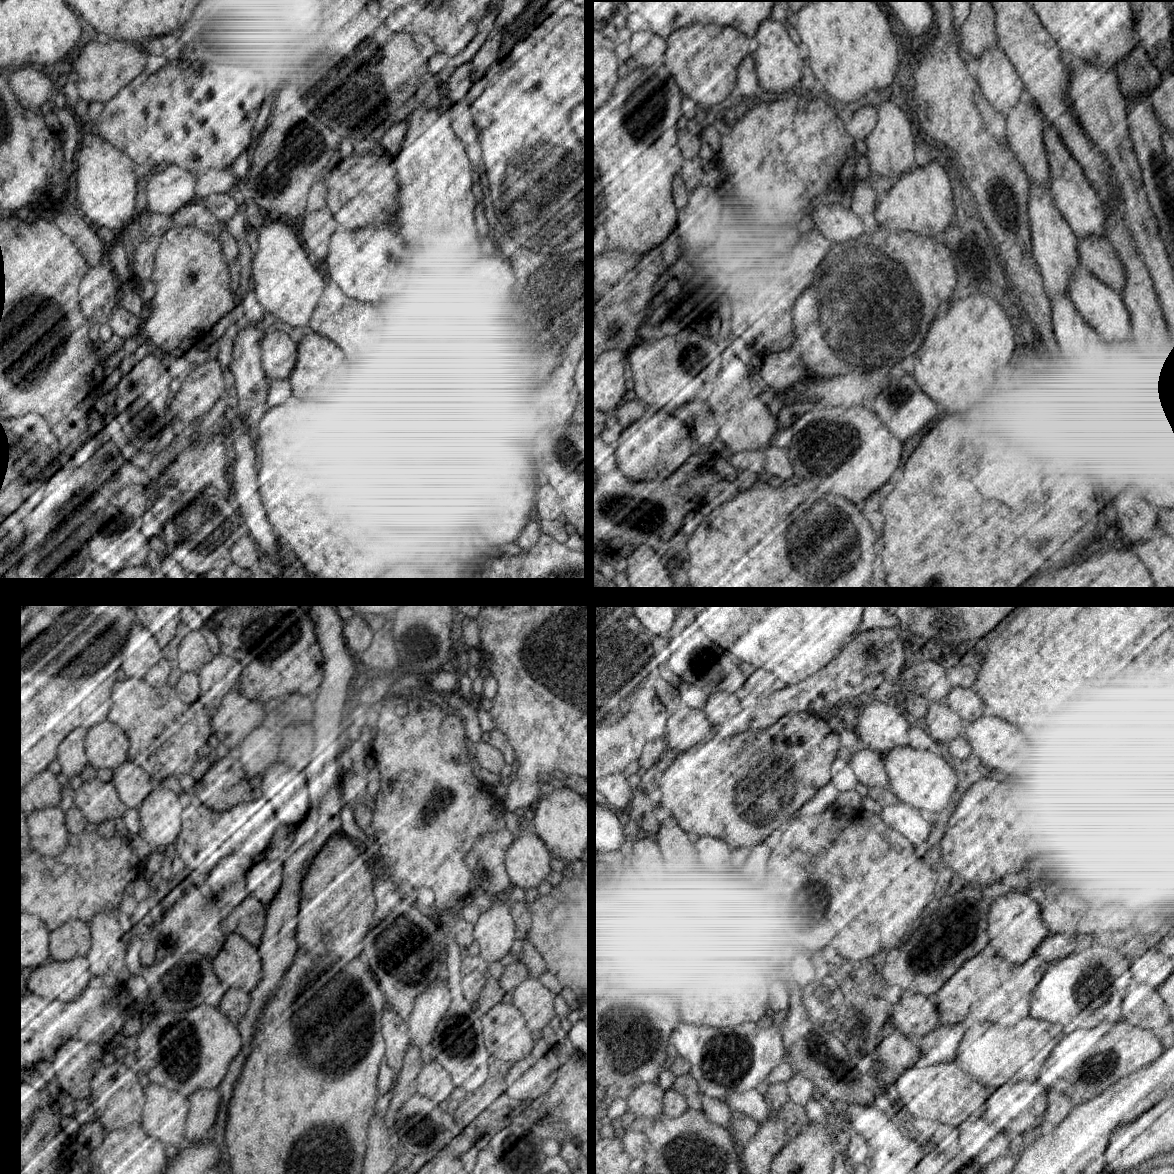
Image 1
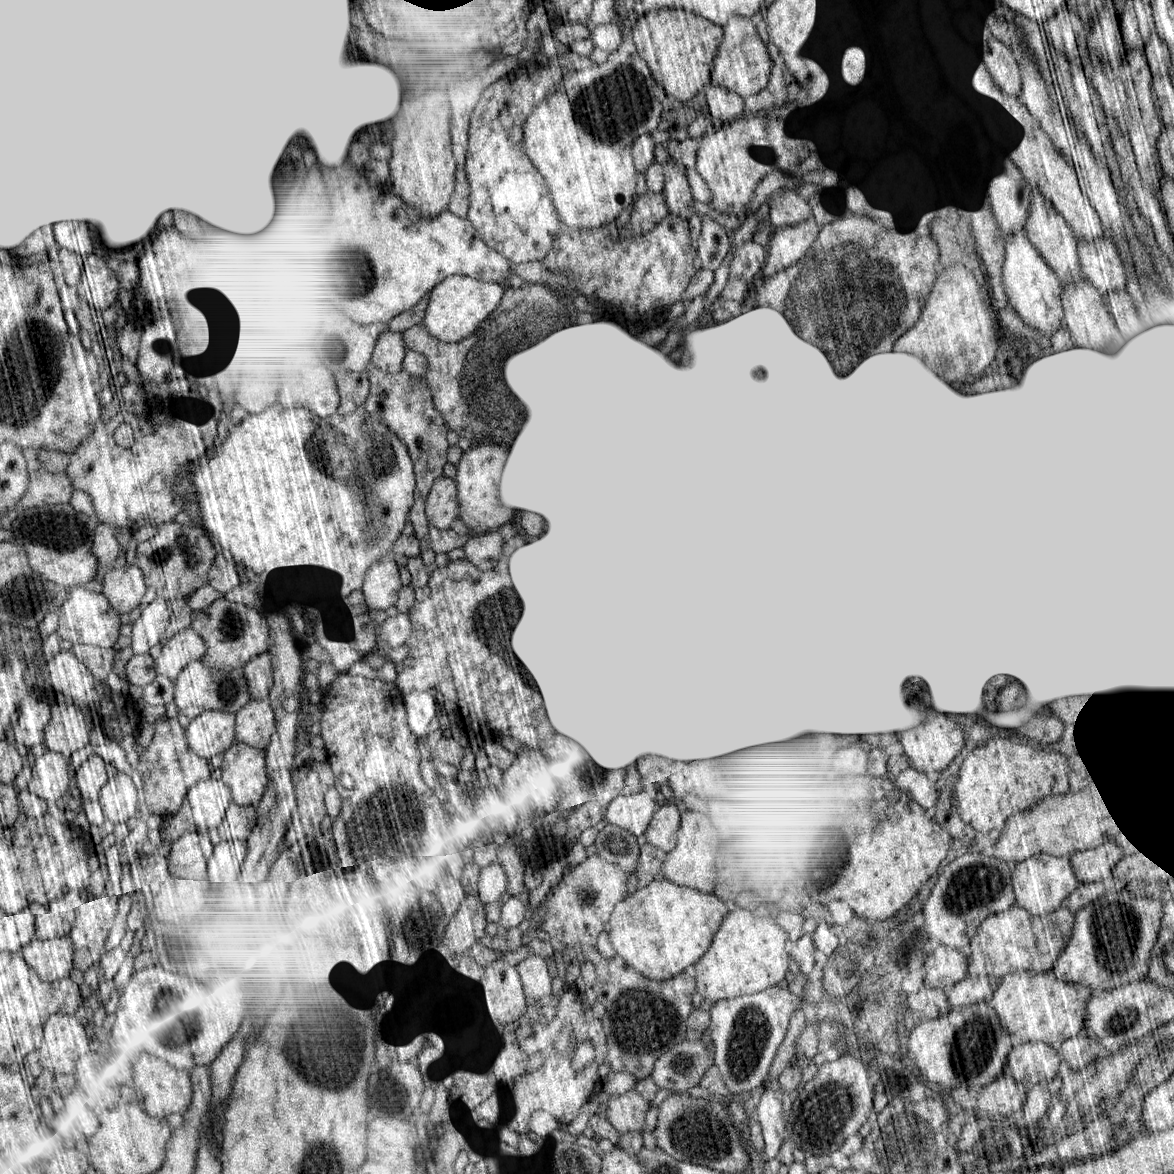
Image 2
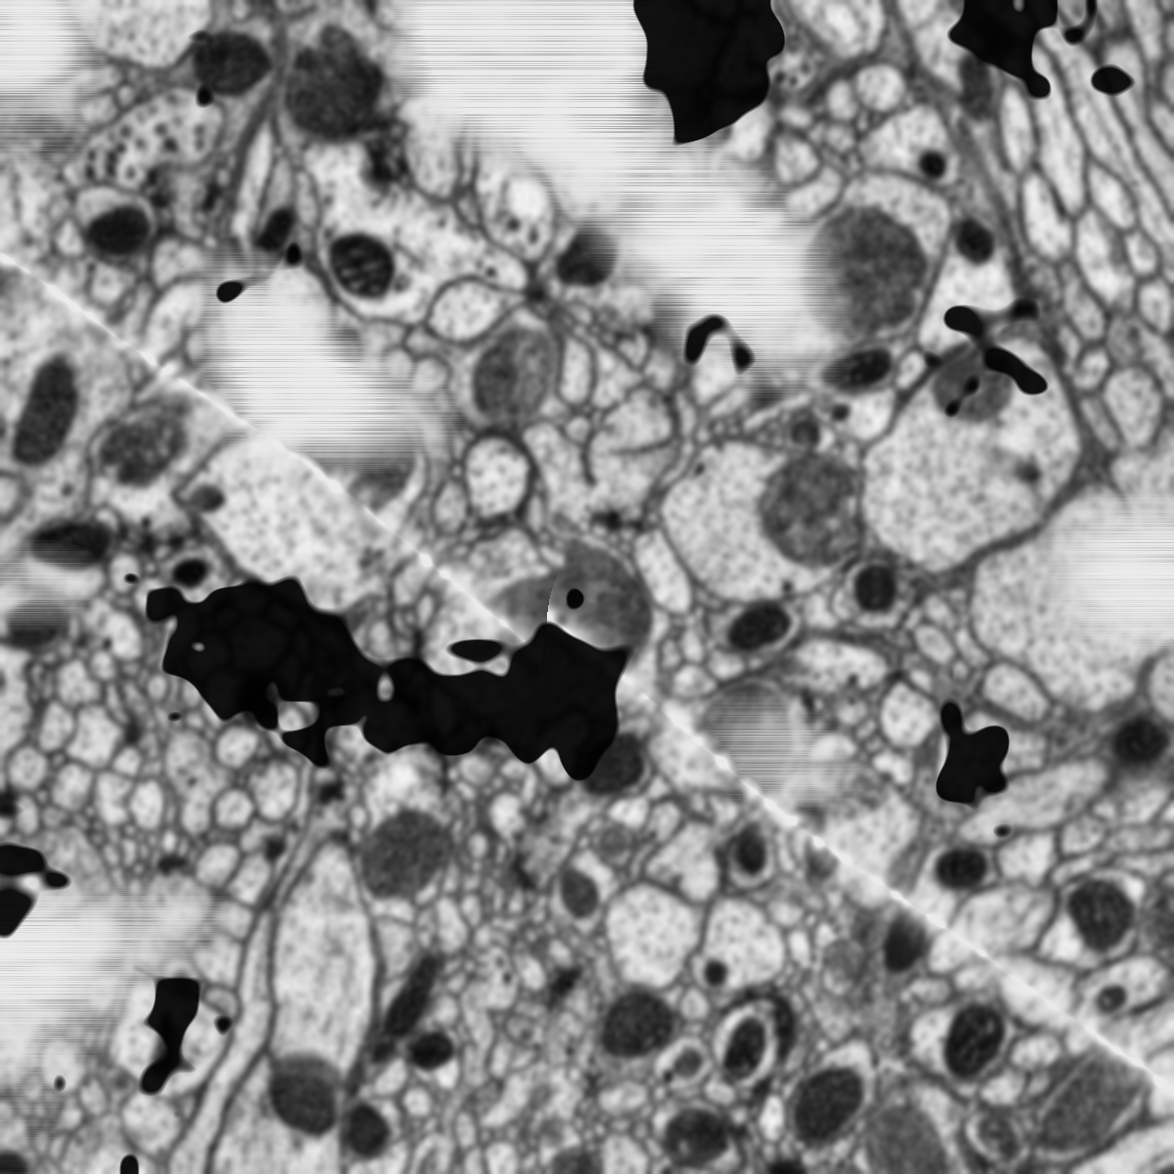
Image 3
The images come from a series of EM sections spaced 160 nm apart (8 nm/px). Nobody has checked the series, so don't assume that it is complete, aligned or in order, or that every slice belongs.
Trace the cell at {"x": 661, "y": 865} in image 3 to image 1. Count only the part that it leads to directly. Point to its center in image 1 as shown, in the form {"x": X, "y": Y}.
{"x": 680, "y": 854}

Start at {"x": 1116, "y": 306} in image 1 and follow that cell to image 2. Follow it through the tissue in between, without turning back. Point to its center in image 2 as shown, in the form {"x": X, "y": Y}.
{"x": 1056, "y": 241}

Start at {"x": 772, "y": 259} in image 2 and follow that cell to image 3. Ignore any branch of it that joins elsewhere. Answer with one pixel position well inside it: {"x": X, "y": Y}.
{"x": 805, "y": 203}

